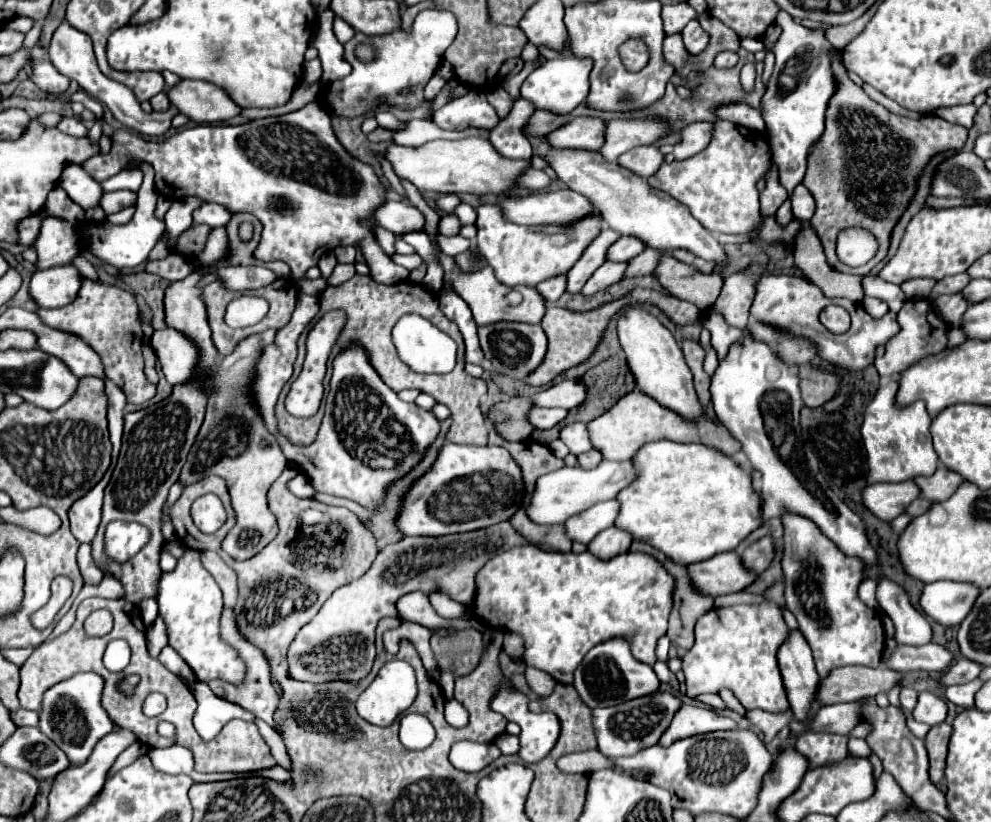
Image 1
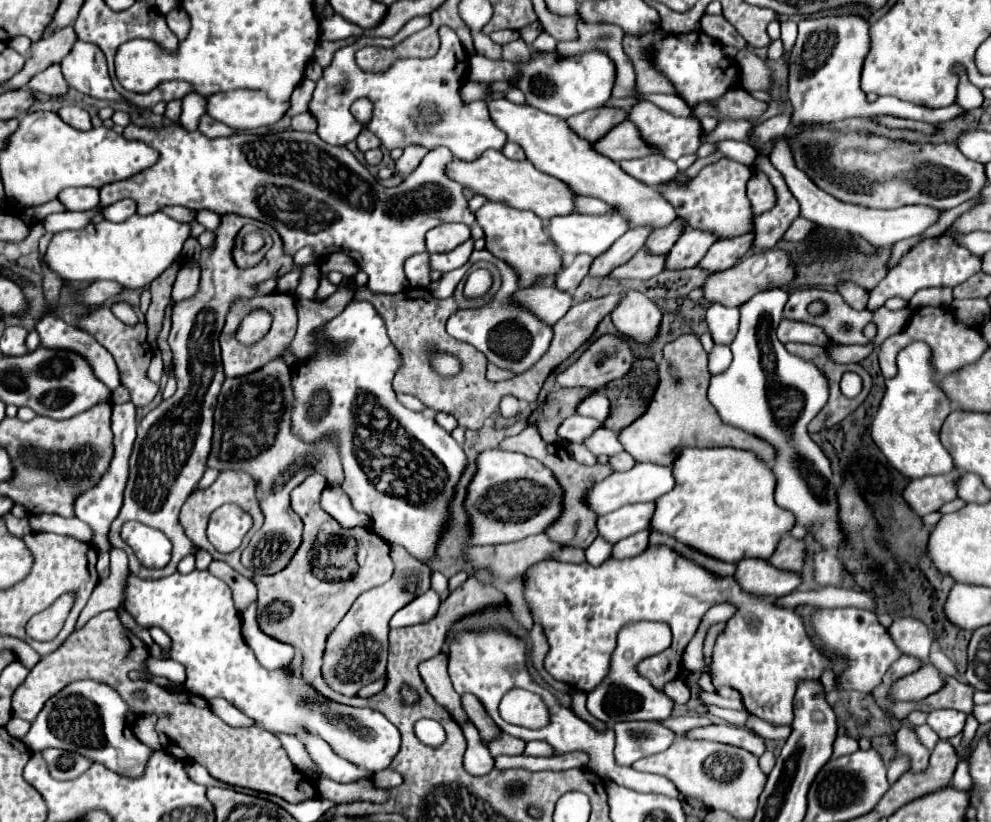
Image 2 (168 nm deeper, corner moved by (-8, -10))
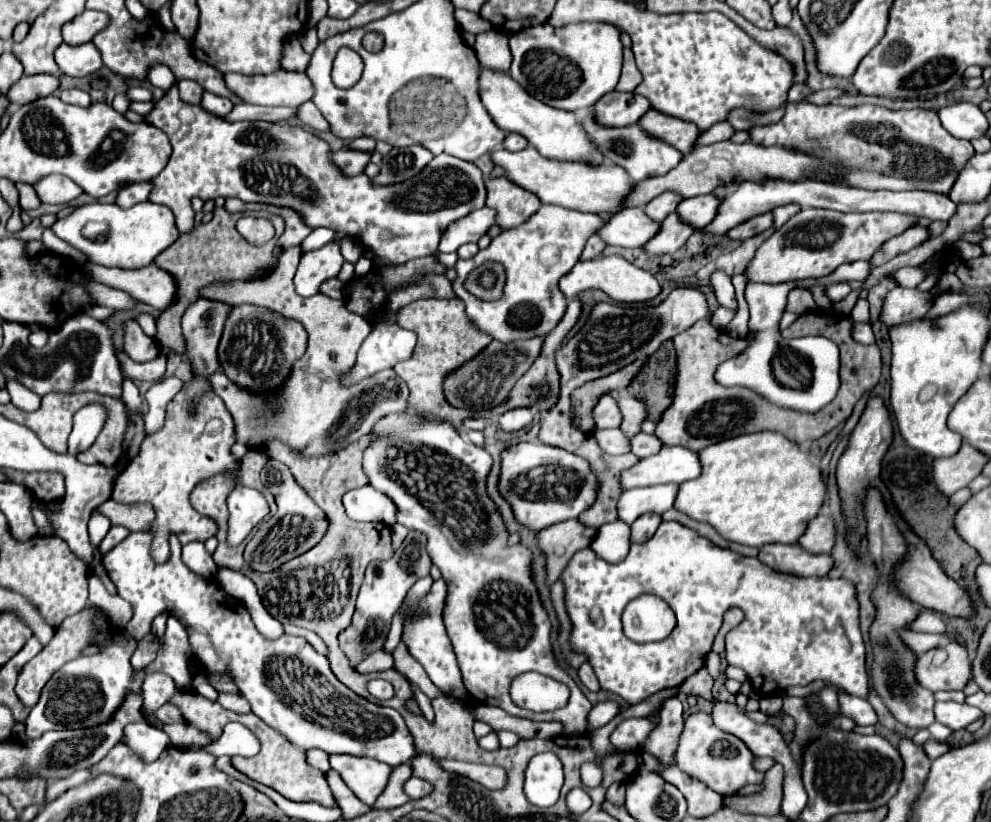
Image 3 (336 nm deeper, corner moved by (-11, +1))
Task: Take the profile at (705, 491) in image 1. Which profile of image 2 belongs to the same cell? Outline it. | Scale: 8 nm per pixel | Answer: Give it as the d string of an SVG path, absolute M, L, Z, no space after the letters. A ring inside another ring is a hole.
M685 448L671 466L675 488L655 500L655 512L651 516L651 530L669 534L675 540L715 558L721 562L739 562L743 558L763 558L767 560L779 538L785 536L795 520L793 514L779 508L773 500L773 474L767 464L761 464L751 452L741 452L735 448Z

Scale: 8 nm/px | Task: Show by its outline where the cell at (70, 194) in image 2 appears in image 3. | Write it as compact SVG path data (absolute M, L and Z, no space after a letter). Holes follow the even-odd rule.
M46 175L34 183L34 189L38 199L50 205L66 205L82 193L82 189L64 175Z

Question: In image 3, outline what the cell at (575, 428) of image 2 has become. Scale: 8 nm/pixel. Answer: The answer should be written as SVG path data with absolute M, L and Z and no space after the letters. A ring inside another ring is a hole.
M604 395L596 409L594 409L594 417L596 417L596 429L610 429L610 427L620 427L622 423L622 413L618 403L614 401L614 397Z

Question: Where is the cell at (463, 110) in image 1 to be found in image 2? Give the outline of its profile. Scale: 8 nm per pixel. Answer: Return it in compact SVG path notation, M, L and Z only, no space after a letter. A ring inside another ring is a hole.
M419 16L409 20L397 36L385 40L385 38L373 38L373 36L361 36L357 42L343 46L335 52L335 58L329 68L325 68L323 78L317 82L317 88L313 92L313 100L309 104L311 114L317 118L317 134L335 146L345 146L347 142L355 140L363 126L371 130L375 136L379 136L381 144L387 150L393 148L407 148L409 144L421 144L425 148L437 148L437 144L445 144L455 158L459 160L475 160L481 152L493 148L501 150L507 142L505 134L493 124L487 102L476 100L463 106L459 100L459 88L465 80L465 72L469 68L469 56L465 48L461 46L457 34L449 26L439 28L441 36L441 48L433 58L425 60L397 60L387 72L383 74L369 74L363 72L355 64L355 52L365 46L385 46L391 48L392 42L401 42L401 38L407 38L431 24L429 16ZM429 76L433 80L437 78L437 84L429 82ZM421 90L425 90L425 96L421 96ZM379 94L379 104L377 104ZM359 98L369 98L373 104L373 116L367 124L361 124L351 114L351 104ZM439 108L439 112L437 112ZM415 112L415 114L409 114Z

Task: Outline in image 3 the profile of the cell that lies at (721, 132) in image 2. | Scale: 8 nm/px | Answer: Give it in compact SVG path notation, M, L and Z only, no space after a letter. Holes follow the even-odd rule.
M808 101L788 103L782 121L764 127L752 127L750 141L758 145L788 145L790 149L808 149L818 157L832 157L846 169L846 183L862 189L890 191L936 191L948 193L964 161L972 157L970 141L952 137L938 121L934 109L890 111L878 105L814 105Z

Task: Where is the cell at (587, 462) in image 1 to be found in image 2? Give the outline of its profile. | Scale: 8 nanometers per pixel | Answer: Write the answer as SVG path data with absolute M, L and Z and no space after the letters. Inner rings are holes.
M619 452L619 454L615 454L615 456L609 458L609 466L615 472L625 472L625 470L631 470L635 466L635 460L627 452Z

